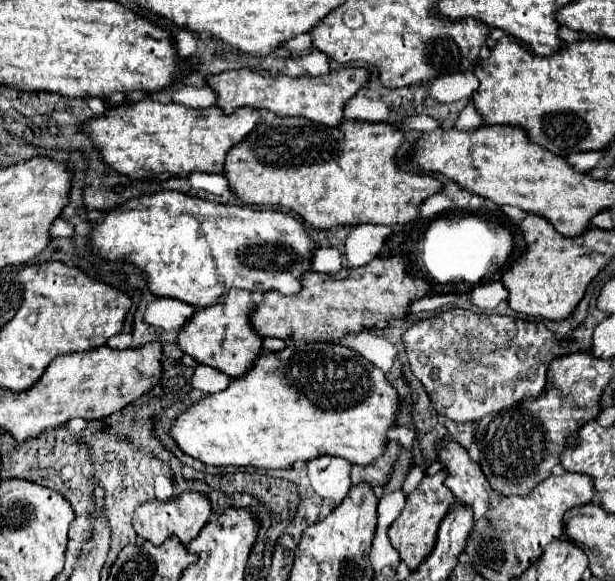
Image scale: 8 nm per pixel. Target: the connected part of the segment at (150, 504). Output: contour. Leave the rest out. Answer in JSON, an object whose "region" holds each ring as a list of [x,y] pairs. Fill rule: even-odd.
{"region":[[[184,491],[184,493],[180,493],[168,501],[158,501],[158,499],[144,501],[142,505],[136,507],[132,525],[140,537],[144,537],[156,545],[164,543],[172,535],[176,535],[184,545],[188,545],[200,533],[200,529],[208,521],[208,517],[210,517],[208,495],[198,493],[198,491]]]}

